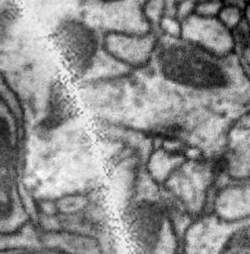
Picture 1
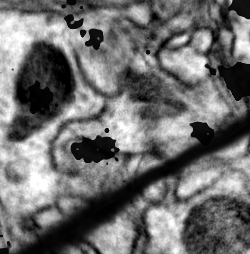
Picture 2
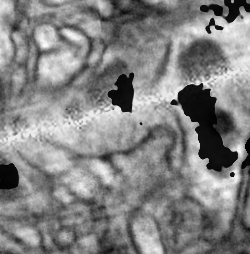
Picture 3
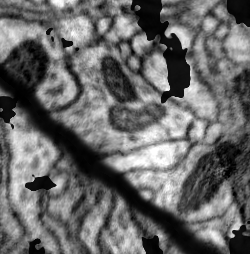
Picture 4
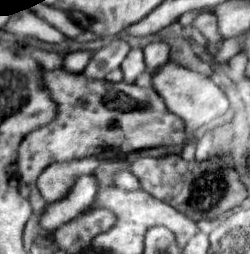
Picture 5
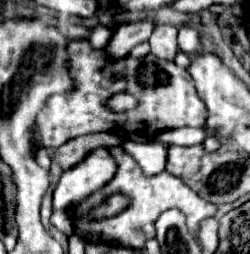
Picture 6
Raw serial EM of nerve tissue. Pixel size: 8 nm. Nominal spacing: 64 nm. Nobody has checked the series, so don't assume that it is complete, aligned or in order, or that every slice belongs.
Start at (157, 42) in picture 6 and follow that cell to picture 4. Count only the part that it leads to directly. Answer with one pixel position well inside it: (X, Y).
(140, 45)

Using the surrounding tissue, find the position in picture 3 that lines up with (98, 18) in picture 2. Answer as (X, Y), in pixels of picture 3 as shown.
(139, 23)

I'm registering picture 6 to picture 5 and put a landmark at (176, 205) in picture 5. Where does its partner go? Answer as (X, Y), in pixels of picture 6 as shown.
(194, 186)

